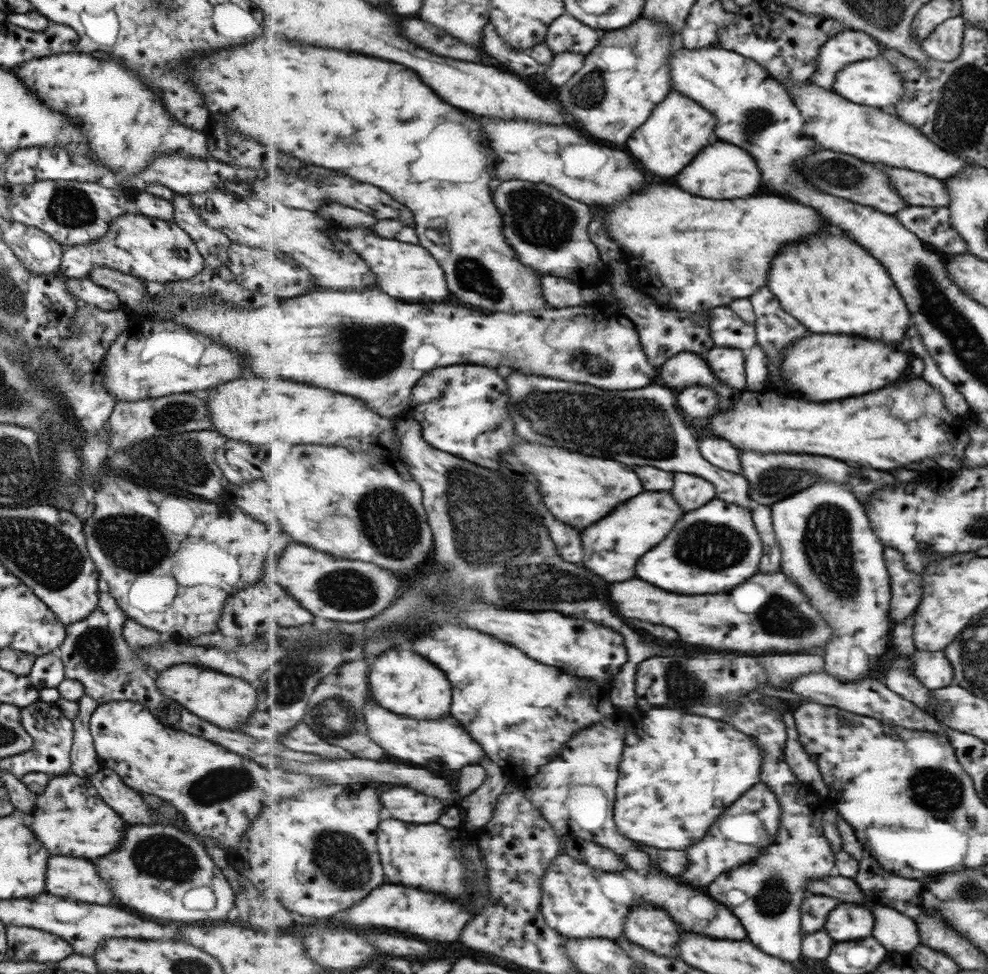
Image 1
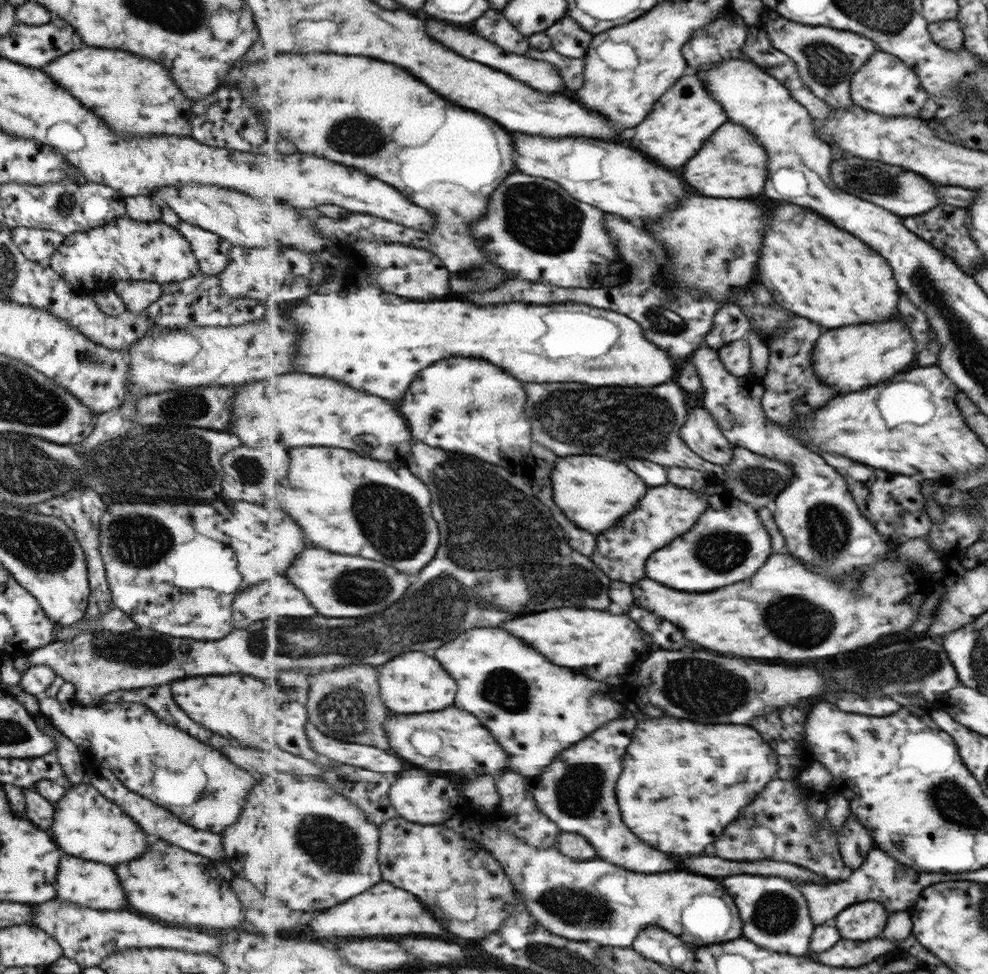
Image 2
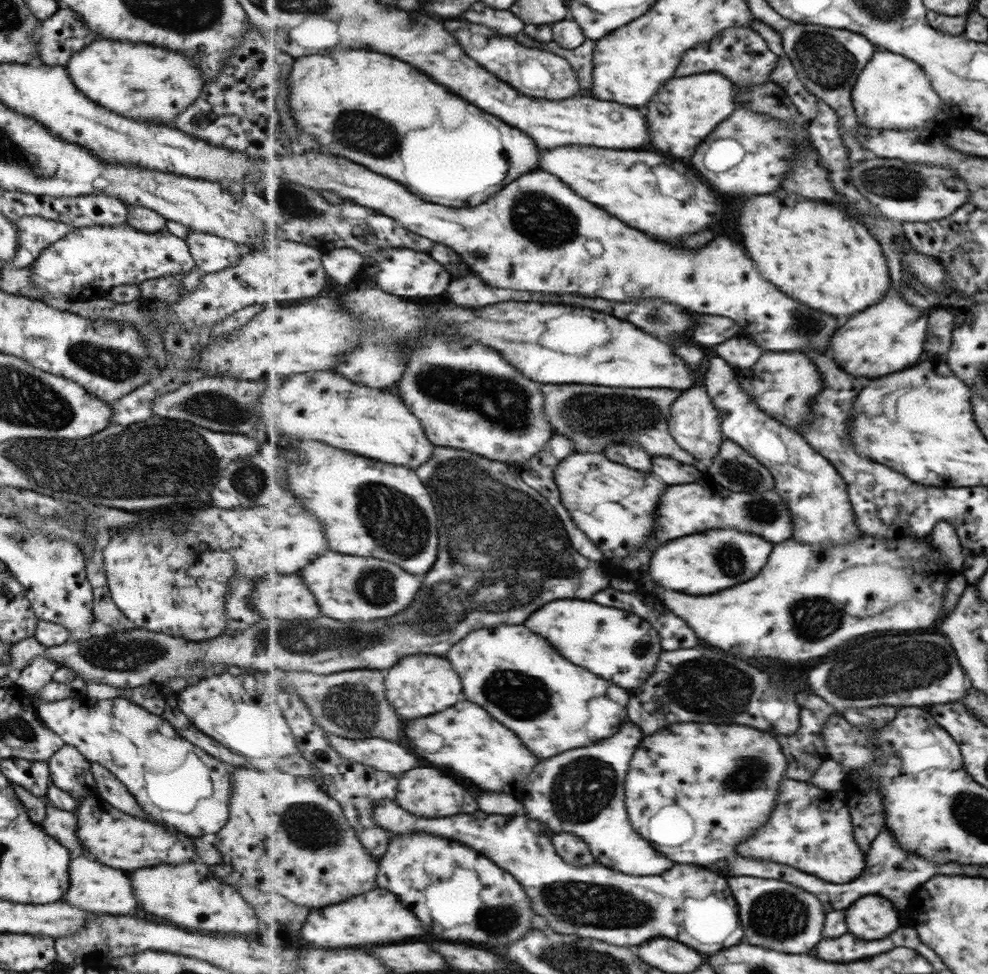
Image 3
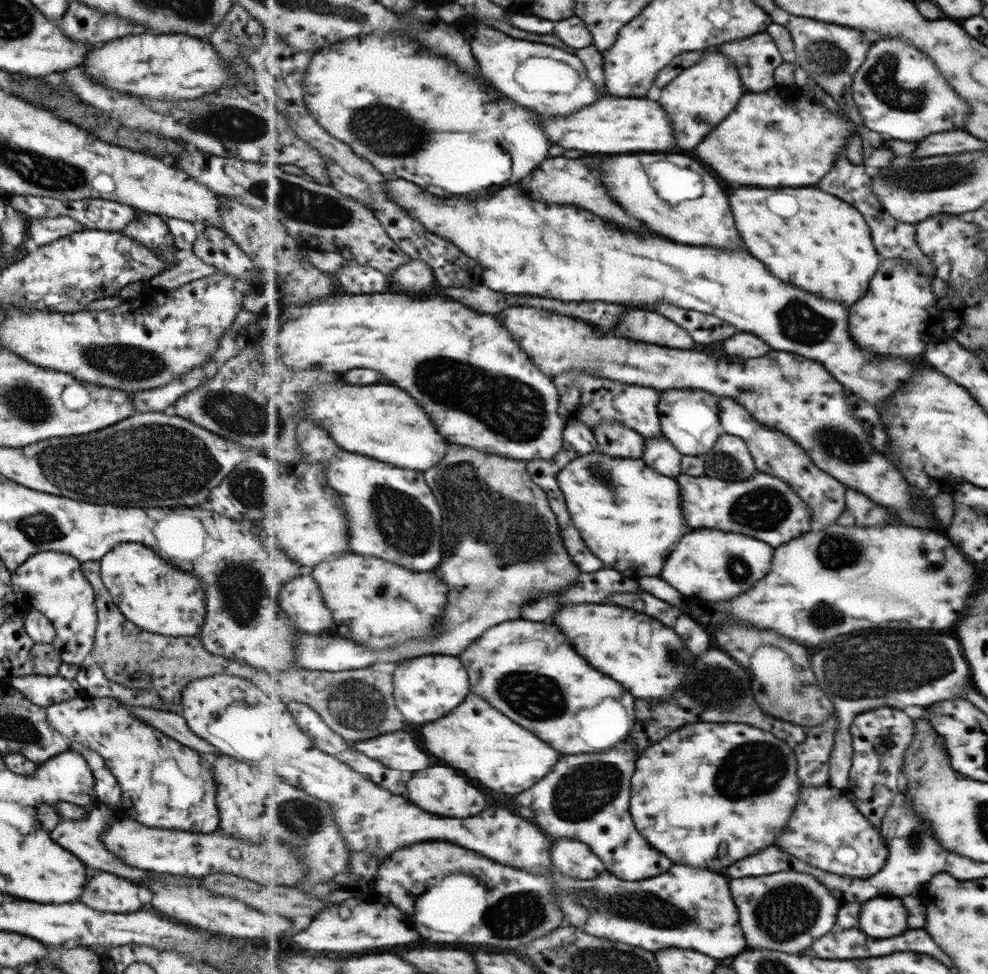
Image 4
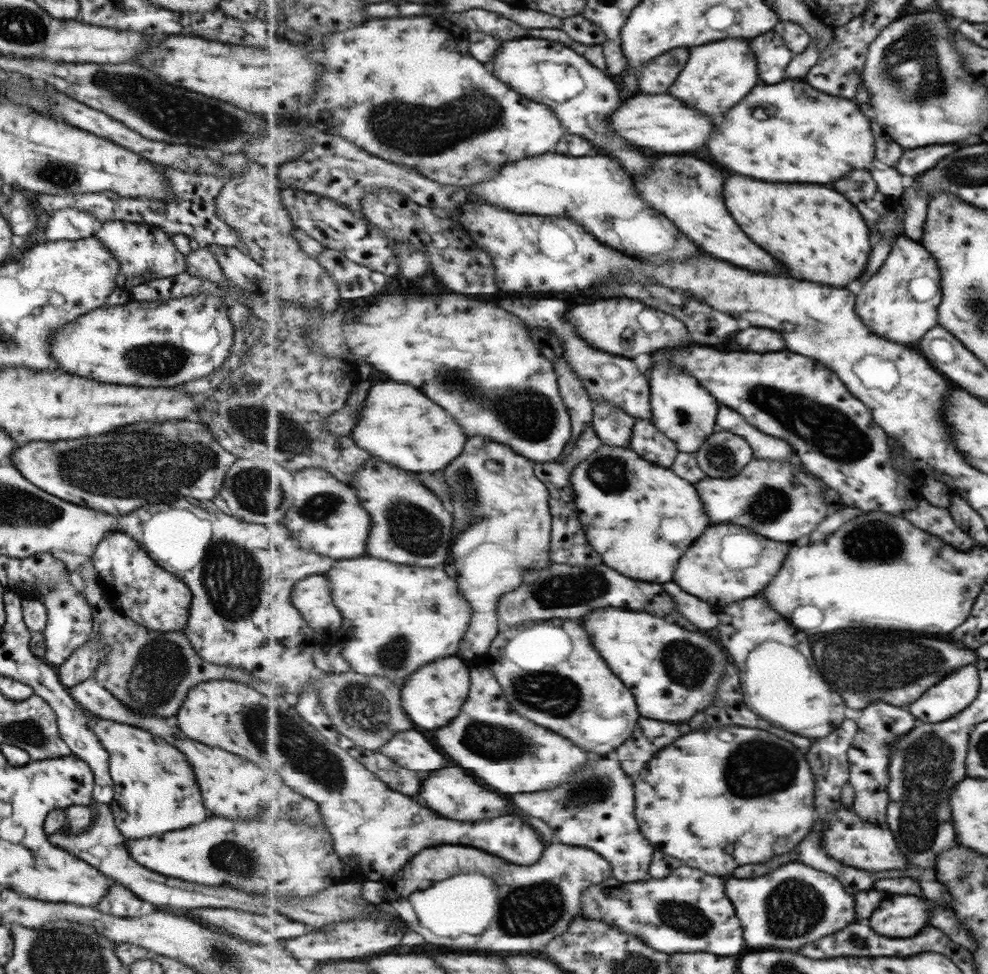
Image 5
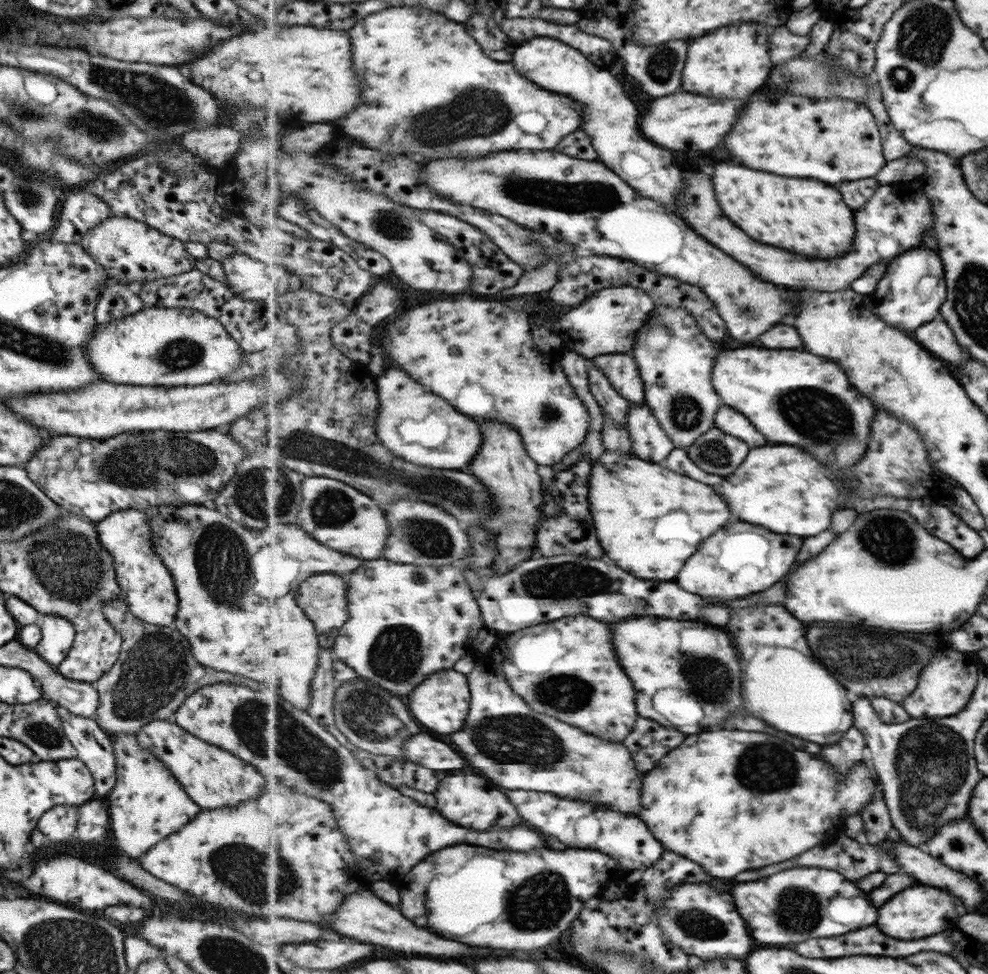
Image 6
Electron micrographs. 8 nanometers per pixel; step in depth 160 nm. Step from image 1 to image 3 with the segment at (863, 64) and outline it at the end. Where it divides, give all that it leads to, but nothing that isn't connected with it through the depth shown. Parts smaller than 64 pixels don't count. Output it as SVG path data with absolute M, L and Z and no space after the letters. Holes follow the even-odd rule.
M879 51L862 70L853 88L852 98L861 124L869 128L883 130L918 129L928 131L935 123L935 116L943 118L947 108L938 93L931 86L931 81L923 67L901 54Z

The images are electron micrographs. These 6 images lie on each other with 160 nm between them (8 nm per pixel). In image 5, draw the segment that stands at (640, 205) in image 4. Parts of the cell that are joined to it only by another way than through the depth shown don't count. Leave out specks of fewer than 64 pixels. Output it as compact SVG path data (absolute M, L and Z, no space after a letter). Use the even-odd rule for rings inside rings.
M663 156L655 158L653 170L647 176L633 176L633 179L641 199L651 208L656 208L661 214L670 218L679 230L682 230L705 253L749 270L769 272L779 276L785 274L783 266L761 246L757 246L729 214L723 198L723 184L727 180L725 172L713 168L705 160L689 156ZM719 174L721 174L721 198L719 198L719 184L715 184L715 178L719 178Z

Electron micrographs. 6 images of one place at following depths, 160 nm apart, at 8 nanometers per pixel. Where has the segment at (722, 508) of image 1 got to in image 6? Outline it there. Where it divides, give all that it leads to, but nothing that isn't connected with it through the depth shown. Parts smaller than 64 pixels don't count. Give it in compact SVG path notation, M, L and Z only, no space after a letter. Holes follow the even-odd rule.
M735 520L699 546L675 581L685 590L711 600L733 602L775 586L790 573L803 545L803 537L773 534L767 528Z

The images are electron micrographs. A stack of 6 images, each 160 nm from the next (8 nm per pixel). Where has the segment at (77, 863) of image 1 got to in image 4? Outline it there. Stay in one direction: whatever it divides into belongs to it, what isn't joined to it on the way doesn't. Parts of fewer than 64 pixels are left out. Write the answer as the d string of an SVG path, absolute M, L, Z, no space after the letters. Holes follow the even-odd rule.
M85 868L85 874L87 886L79 898L81 904L91 906L92 910L98 912L113 914L139 910L141 902L137 898L137 886L131 882L95 868Z

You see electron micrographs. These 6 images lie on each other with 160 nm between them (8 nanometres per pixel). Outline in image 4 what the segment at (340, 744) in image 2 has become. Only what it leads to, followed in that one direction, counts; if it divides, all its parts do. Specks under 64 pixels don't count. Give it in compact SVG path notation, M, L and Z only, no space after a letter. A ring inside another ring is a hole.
M407 732L385 734L373 740L357 741L353 745L369 758L381 760L385 766L391 766L403 772L417 772L433 766L431 756Z

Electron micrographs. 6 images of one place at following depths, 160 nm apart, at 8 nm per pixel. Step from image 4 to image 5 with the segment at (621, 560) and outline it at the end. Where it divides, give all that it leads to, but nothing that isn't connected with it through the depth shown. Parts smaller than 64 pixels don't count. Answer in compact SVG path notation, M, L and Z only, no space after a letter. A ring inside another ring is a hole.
M603 444L595 454L573 469L571 482L579 520L593 548L601 552L607 566L637 580L657 580L659 584L671 582L681 556L711 526L709 516L705 514L706 508L703 508L703 502L689 480L664 466L648 462L631 448Z

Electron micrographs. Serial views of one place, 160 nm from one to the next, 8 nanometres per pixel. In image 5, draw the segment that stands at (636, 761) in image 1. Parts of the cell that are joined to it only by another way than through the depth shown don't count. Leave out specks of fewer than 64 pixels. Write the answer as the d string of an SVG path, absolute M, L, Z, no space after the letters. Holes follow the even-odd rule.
M723 726L723 728L709 728L709 730L697 730L681 740L669 744L661 752L655 754L655 758L649 761L647 768L638 772L635 777L636 784L636 817L638 818L641 831L646 835L647 840L654 844L655 850L665 852L673 858L677 858L699 870L707 870L707 874L715 876L727 876L733 874L739 866L747 862L765 862L771 860L779 854L785 854L793 850L809 832L814 828L817 818L817 806L815 806L816 780L811 772L810 762L805 758L801 749L797 750L791 742L785 742L777 734L771 734L767 730L757 730L757 728L741 728L741 726ZM721 734L731 734L731 740L723 740Z

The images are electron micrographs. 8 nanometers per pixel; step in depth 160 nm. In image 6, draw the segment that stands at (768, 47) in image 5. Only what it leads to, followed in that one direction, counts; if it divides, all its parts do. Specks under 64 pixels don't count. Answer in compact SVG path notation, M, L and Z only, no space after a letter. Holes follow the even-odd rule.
M785 25L776 27L770 38L772 63L779 66L793 61L807 50L810 42L810 36L793 34Z

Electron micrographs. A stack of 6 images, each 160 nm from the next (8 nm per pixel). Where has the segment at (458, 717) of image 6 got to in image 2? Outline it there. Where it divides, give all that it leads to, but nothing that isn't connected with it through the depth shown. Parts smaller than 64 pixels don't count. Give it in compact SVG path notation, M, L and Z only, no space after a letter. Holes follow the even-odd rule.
M407 652L387 666L379 668L379 682L383 690L383 702L397 714L421 714L421 712L439 712L453 706L458 693L458 682L451 678L447 670L425 652Z

